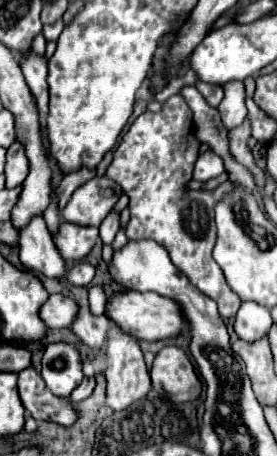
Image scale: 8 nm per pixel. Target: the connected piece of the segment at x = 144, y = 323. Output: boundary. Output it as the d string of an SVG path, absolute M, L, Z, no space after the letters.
M128 290L124 294L114 294L106 304L106 316L114 320L124 332L132 334L138 340L148 340L148 342L176 338L188 326L184 322L184 312L180 310L180 304L174 302L172 298L160 296L154 292L142 294L142 292Z

